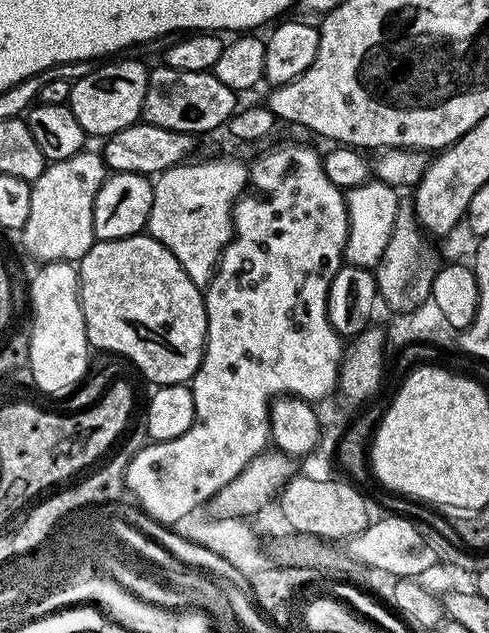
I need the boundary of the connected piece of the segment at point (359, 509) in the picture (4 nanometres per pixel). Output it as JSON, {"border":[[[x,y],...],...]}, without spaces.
{"border":[[[301,474],[295,475],[282,489],[280,503],[284,516],[292,524],[294,534],[315,536],[323,542],[345,542],[364,531],[372,521],[365,494],[358,486],[342,478],[316,482]]]}

